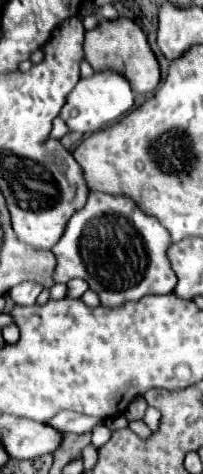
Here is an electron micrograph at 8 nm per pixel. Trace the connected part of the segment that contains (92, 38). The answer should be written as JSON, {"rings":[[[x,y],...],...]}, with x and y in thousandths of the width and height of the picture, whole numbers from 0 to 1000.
{"rings":[[[596,34],[567,42],[498,38],[478,59],[419,68],[419,127],[478,152],[527,148],[527,143],[596,152],[645,173],[645,186],[685,198],[764,190],[783,169],[793,169],[783,131],[773,131],[773,118],[754,114],[734,89],[724,89],[714,68],[635,38],[596,38]]]}

